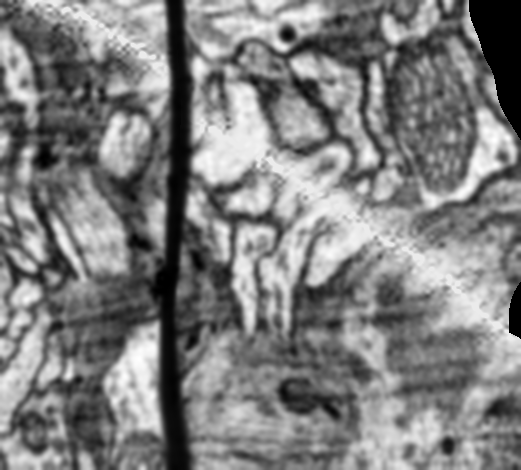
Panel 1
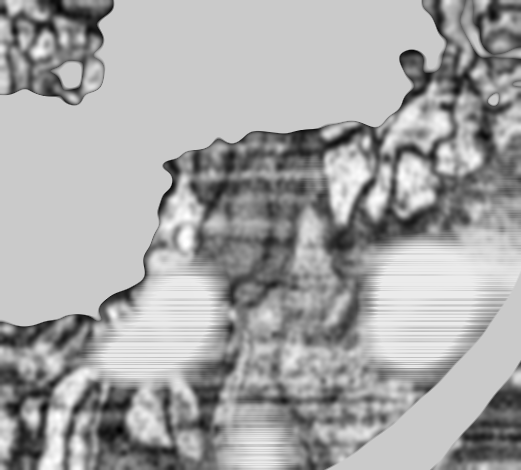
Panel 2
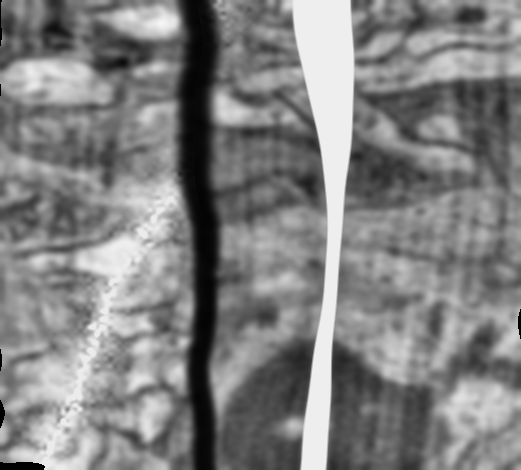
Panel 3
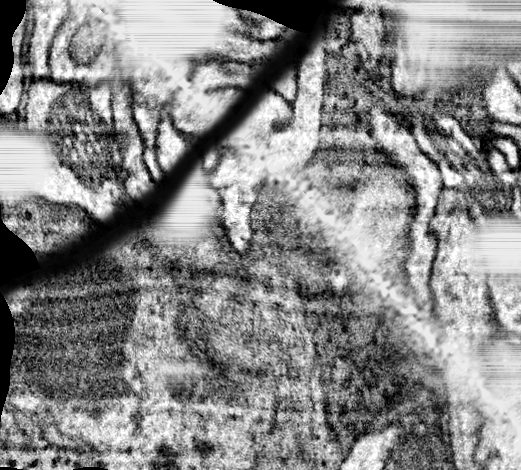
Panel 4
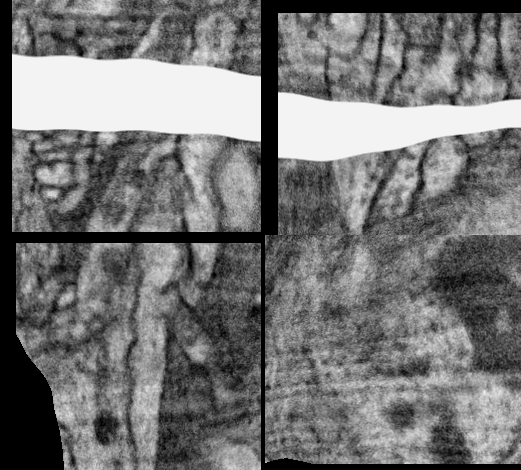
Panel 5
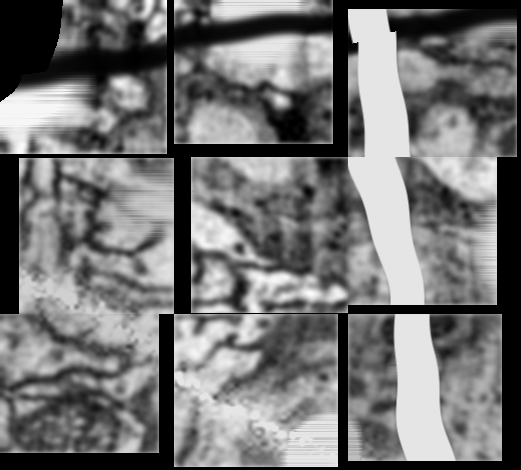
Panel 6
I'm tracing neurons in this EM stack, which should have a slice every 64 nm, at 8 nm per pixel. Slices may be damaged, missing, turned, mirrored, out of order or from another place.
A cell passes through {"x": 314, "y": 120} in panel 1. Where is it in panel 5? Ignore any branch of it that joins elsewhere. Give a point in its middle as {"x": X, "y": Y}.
{"x": 421, "y": 21}

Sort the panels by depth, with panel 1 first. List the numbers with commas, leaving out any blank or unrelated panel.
1, 6, 4, 5, 3, 2

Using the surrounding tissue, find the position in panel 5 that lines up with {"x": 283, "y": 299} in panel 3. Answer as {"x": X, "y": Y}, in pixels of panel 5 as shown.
{"x": 370, "y": 272}

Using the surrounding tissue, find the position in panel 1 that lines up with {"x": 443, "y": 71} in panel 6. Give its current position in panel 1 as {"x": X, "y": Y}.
{"x": 92, "y": 371}

